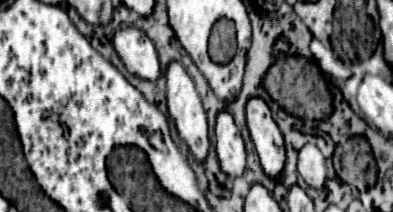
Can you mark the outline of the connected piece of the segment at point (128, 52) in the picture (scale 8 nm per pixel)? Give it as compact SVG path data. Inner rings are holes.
M120 26L112 38L112 44L130 74L136 74L144 80L156 80L160 76L156 48L144 30Z

